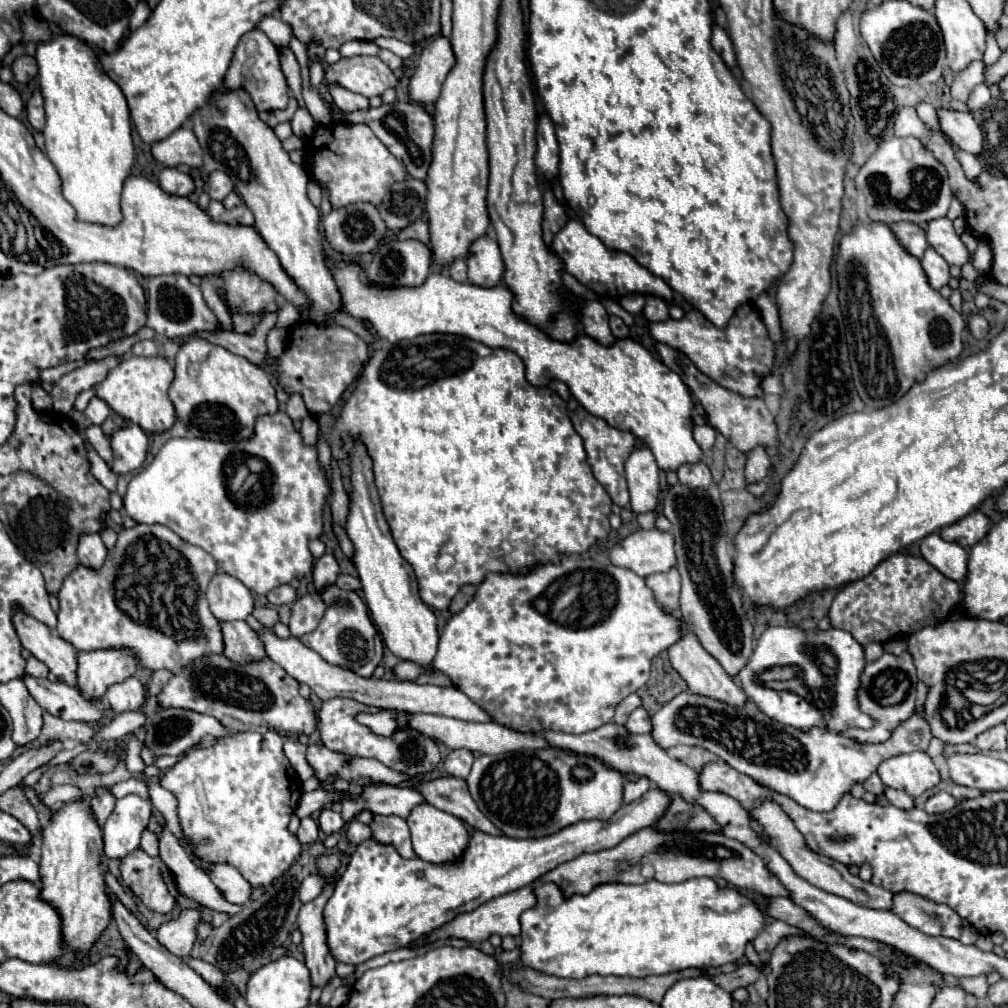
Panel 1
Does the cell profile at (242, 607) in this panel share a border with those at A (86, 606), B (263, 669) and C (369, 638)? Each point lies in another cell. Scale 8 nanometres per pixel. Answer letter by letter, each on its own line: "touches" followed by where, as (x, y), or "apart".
A: touches (206, 597)
B: apart
C: apart

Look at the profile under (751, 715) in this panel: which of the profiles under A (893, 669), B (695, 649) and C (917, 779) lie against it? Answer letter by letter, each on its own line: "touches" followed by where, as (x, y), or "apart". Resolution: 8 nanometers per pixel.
A: touches (884, 740)
B: touches (717, 700)
C: touches (899, 754)

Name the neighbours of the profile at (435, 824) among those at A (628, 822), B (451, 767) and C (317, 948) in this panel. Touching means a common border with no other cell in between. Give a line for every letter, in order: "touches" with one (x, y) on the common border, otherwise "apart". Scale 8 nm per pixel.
A: touches (446, 862)
B: apart
C: apart

